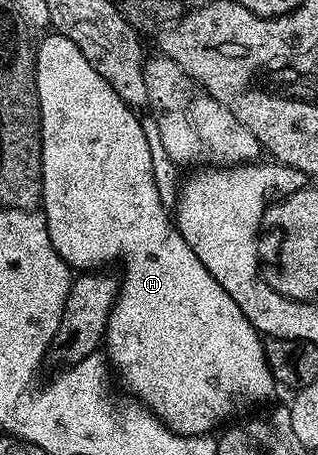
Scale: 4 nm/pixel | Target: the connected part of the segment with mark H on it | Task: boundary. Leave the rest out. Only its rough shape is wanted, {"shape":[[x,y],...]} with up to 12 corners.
{"shape":[[36,45],[42,204],[74,271],[122,261],[104,353],[173,433],[276,390],[184,243],[139,114]]}

